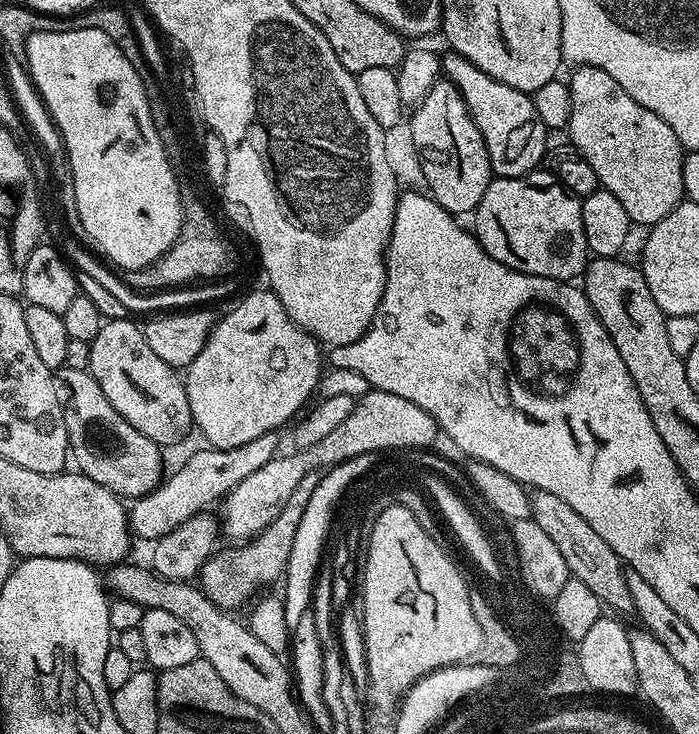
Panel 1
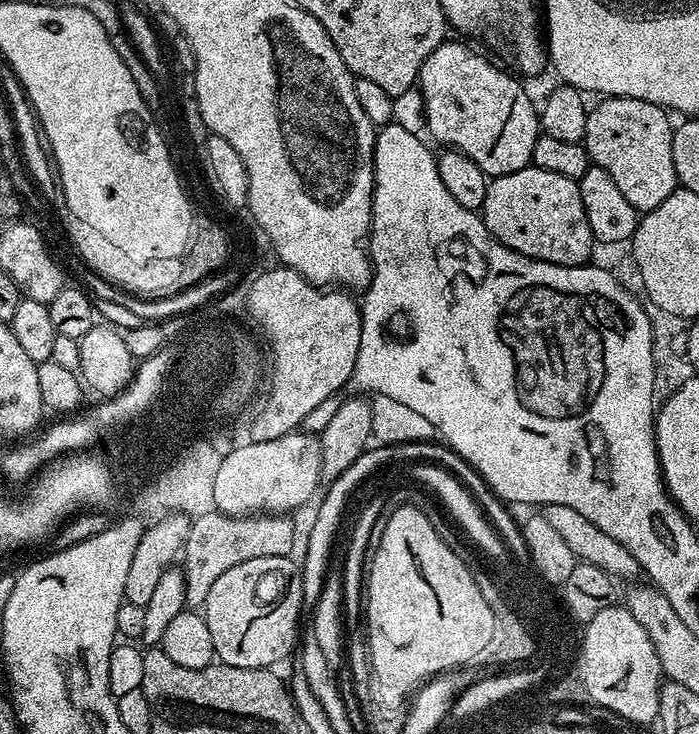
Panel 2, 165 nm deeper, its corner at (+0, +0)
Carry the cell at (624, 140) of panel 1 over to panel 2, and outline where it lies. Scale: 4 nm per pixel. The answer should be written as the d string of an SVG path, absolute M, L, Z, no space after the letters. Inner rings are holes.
M606 96L599 102L601 104L588 113L582 141L589 161L614 178L618 190L622 190L626 202L630 202L637 213L662 206L678 187L672 153L674 124L668 121L669 113L656 104L629 96Z

